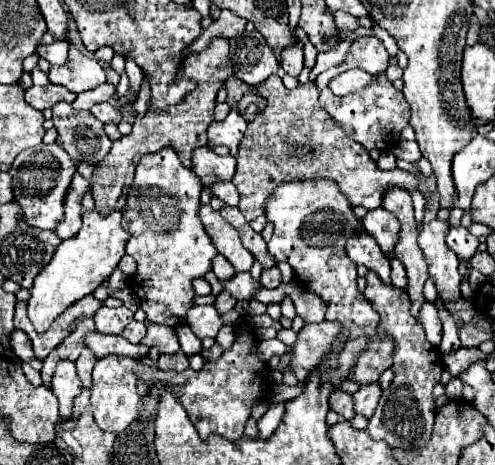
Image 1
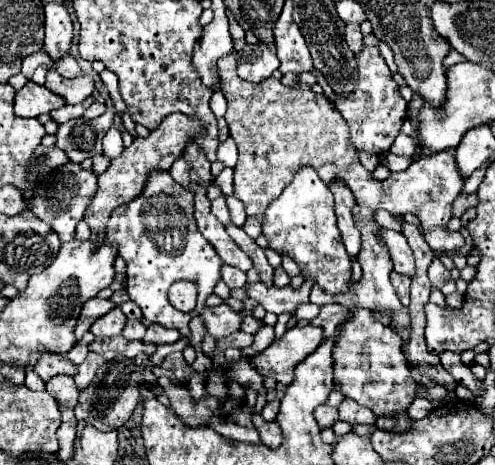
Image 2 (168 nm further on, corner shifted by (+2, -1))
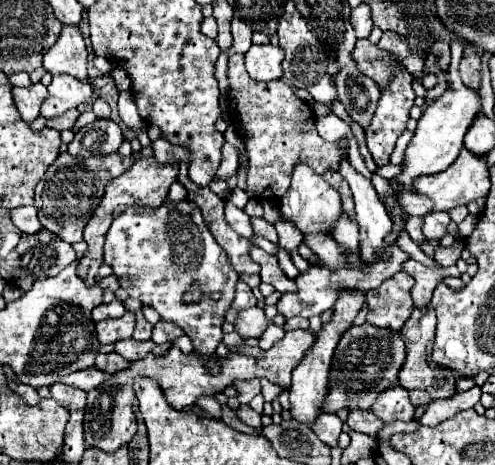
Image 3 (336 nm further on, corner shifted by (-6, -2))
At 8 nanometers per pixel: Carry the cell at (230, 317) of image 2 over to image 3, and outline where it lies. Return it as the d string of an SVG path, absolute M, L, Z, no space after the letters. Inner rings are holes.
M250 307L250 309L244 309L238 313L236 323L234 323L234 331L244 339L260 337L262 331L266 329L266 325L268 325L268 319L266 319L264 311L258 307Z

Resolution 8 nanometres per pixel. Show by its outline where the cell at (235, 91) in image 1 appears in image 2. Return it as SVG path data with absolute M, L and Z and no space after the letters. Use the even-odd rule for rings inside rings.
M236 52L220 58L218 72L220 88L227 102L224 118L228 122L229 134L238 146L234 196L246 206L248 216L264 212L266 206L278 198L284 186L288 186L298 168L312 166L326 184L332 180L346 182L360 206L388 210L400 216L412 212L420 218L424 230L432 226L446 226L450 222L452 202L464 188L464 176L456 166L456 156L452 150L422 156L412 162L408 170L394 172L390 178L378 182L358 162L356 150L352 150L354 146L348 138L348 124L324 96L316 100L308 84L302 90L294 90L284 86L278 78L268 78L260 84L242 80L236 74L236 58Z

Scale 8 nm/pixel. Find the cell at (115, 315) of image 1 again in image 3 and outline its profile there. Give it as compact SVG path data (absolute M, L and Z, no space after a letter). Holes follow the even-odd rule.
M126 311L118 319L106 319L96 323L96 333L100 343L116 343L118 339L132 337L134 331L134 313Z

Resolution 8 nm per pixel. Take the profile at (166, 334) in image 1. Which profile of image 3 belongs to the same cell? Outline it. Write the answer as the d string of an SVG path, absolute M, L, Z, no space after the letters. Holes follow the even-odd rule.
M158 321L154 325L154 333L152 333L152 341L154 343L172 343L174 339L178 339L180 335L184 335L184 331L180 327L176 327L176 323L168 323L168 321Z

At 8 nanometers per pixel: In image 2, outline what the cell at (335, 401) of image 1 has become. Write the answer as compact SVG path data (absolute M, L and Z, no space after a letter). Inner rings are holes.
M322 404L322 406L318 406L318 408L314 410L314 418L316 418L320 430L332 428L334 422L338 420L338 410L332 408L332 406L328 406L328 404Z

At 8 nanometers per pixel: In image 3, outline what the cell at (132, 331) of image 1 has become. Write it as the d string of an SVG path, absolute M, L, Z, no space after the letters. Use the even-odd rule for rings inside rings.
M138 311L136 313L136 329L134 329L132 337L138 341L146 341L146 339L150 339L150 335L152 335L152 325L144 319L142 311Z

